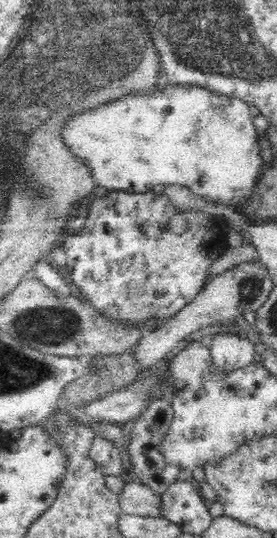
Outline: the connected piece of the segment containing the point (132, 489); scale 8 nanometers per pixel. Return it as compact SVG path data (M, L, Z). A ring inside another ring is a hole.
M128 477L118 494L123 515L161 516L160 498L150 486Z

